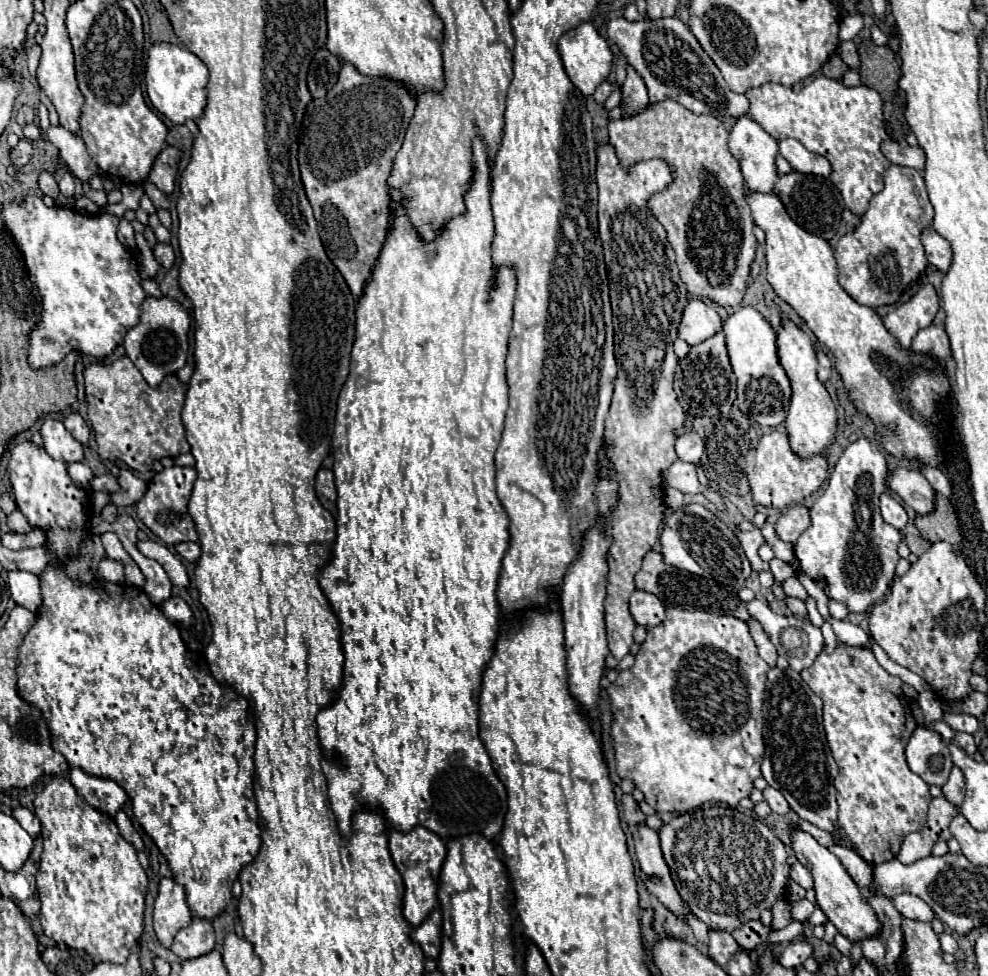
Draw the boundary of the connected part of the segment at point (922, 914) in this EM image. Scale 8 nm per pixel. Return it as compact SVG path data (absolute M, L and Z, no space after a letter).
M910 894L894 896L892 904L904 918L912 918L912 920L920 920L920 922L932 922L934 920L932 908L924 900L920 900L918 896L910 896Z

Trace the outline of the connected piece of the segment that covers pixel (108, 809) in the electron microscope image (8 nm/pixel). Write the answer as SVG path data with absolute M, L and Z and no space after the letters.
M72 768L68 780L76 788L76 792L84 798L84 802L102 814L116 816L116 812L122 810L124 802L128 800L126 792L116 782L90 776L80 768Z

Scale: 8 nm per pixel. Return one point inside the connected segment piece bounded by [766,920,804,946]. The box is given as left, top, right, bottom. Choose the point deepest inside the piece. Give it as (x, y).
(794, 929)

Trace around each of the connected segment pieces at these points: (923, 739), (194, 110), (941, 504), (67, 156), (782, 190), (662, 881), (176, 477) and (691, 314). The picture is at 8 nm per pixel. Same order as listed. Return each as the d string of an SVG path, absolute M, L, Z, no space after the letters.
M920 726L906 744L906 760L914 774L936 786L944 786L952 770L948 744L942 740L942 736L938 736L938 732Z
M160 42L150 48L146 64L146 92L152 106L170 122L184 124L186 120L196 120L202 116L206 108L206 84L208 68L184 46Z
M936 492L934 510L924 516L918 514L914 524L920 530L922 538L928 540L930 544L938 542L938 540L946 540L946 542L952 542L954 546L960 546L960 542L962 542L956 512L954 512L950 500L946 496L942 496L940 492Z
M50 126L48 140L60 150L62 160L66 162L72 176L78 180L90 180L96 174L96 164L92 162L82 138L62 126Z
M790 172L790 174L784 174L778 178L778 182L774 186L774 194L784 202L792 220L796 224L800 224L804 230L808 230L810 234L818 234L830 242L836 236L836 232L840 230L844 202L842 202L840 190L828 178Z
M640 822L632 828L634 844L636 844L636 856L642 870L642 880L646 888L666 906L670 908L678 918L686 918L686 904L680 900L676 886L670 878L670 870L662 858L658 832L648 828L646 822Z
M186 466L164 468L162 472L154 474L154 478L148 484L146 496L136 504L138 518L152 530L154 536L158 536L166 544L178 544L178 542L190 542L190 540L196 542L198 540L198 534L194 530L194 522L186 510L194 480L196 480L194 468L186 468Z
M698 298L688 302L688 306L684 308L684 314L682 314L680 328L678 328L678 336L684 342L694 346L694 344L708 340L710 336L714 336L720 330L722 330L722 322L714 308L710 308L708 304L704 304Z

